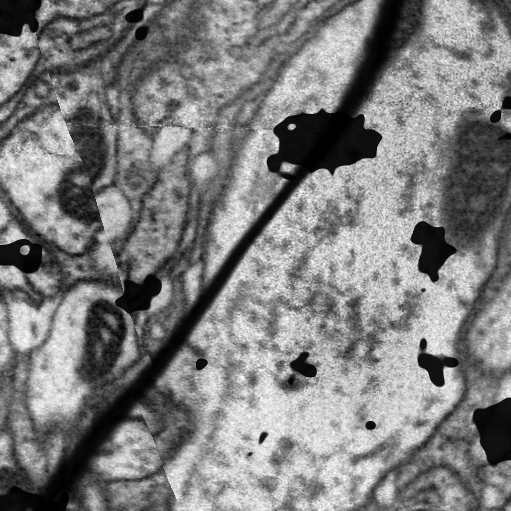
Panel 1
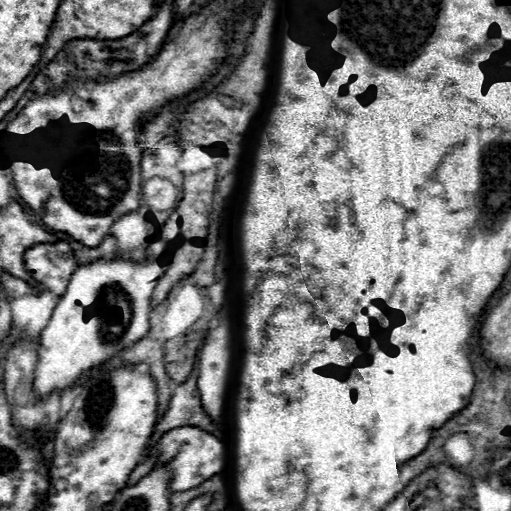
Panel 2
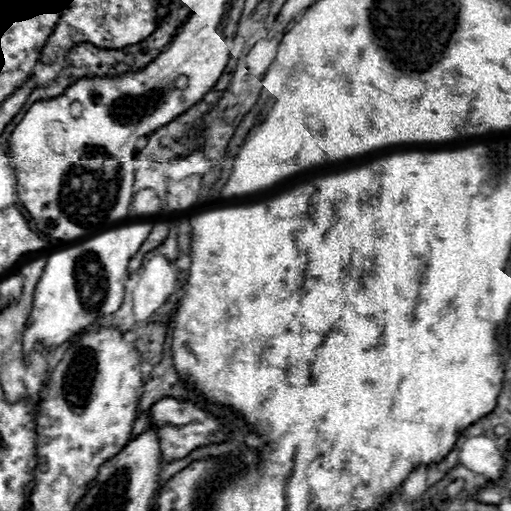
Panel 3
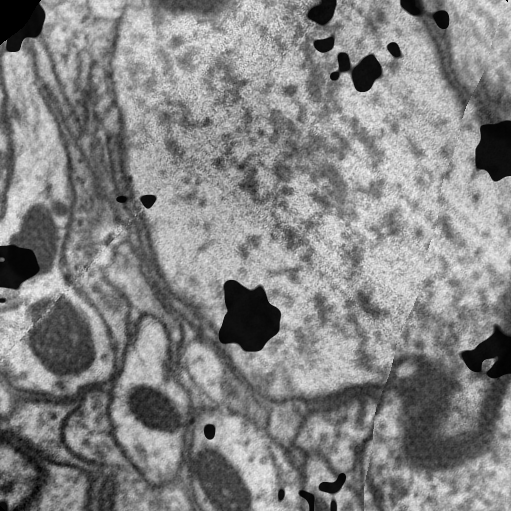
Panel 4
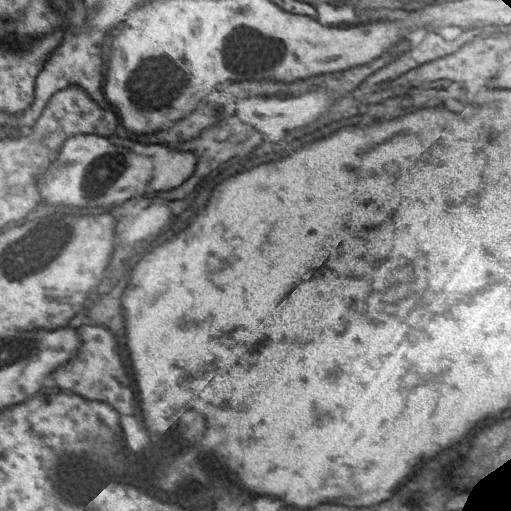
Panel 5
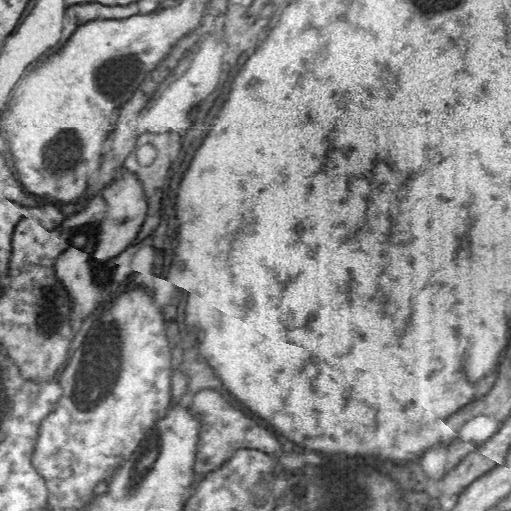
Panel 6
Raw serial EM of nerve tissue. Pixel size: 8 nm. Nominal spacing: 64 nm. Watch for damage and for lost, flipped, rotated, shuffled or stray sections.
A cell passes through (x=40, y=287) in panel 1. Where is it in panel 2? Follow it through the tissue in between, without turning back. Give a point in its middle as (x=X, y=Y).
(x=49, y=264)

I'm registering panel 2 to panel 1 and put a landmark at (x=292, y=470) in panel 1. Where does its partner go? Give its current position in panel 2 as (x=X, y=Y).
(x=289, y=501)

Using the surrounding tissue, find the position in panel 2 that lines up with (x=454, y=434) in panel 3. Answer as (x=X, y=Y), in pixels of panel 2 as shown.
(x=433, y=425)

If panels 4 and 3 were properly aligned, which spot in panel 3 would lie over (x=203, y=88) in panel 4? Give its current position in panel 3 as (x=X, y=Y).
(x=347, y=102)

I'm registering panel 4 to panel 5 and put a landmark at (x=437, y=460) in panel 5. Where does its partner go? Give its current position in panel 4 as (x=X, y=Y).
(x=488, y=91)

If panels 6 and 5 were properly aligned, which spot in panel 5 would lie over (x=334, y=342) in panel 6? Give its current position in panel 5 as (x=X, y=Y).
(x=280, y=371)

